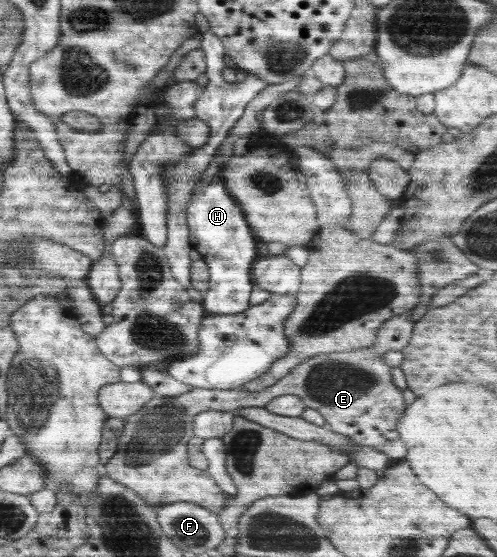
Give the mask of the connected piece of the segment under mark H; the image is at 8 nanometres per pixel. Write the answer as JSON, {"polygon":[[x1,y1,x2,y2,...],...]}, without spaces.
{"polygon":[[220,174,214,176,202,186,201,175,196,179,191,198,185,206,185,221,187,221,187,229,189,229,190,246,199,249,202,261,209,265,209,291,203,293,202,306,209,314,236,314,245,311,251,307,249,305,250,293,252,292,253,282,251,279,251,268,253,263,259,257,256,248,257,238,250,229,245,220,240,206,234,201,233,197,228,193,228,189,223,186,223,178]]}

